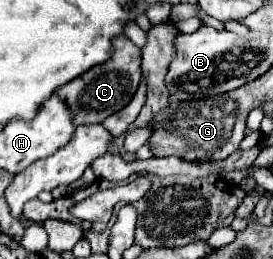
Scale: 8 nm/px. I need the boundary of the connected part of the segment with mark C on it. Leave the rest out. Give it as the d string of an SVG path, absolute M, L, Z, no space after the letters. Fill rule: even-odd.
M118 35L114 37L114 51L106 63L92 67L90 71L86 71L86 75L80 75L78 79L72 79L70 83L66 83L66 87L58 87L54 95L58 95L70 107L76 119L74 121L76 127L102 123L106 117L118 113L122 107L126 107L126 103L130 103L142 79L140 61L142 61L140 49L128 37Z

